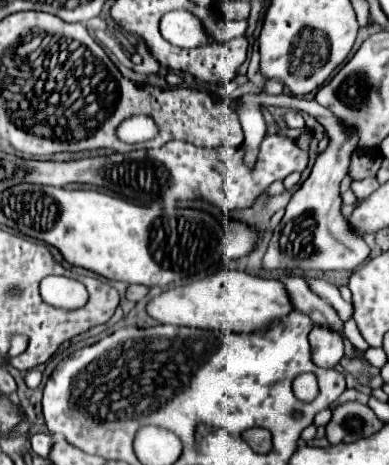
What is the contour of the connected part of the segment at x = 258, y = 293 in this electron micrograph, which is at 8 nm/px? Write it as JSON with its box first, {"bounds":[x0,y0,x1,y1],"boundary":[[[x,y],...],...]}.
{"bounds":[145,268,293,332],"boundary":[[[225,268],[207,278],[195,280],[185,286],[175,286],[153,296],[147,302],[145,310],[153,320],[161,324],[223,332],[257,332],[267,328],[273,320],[289,314],[293,306],[279,280],[267,280],[251,276],[247,272]]]}

